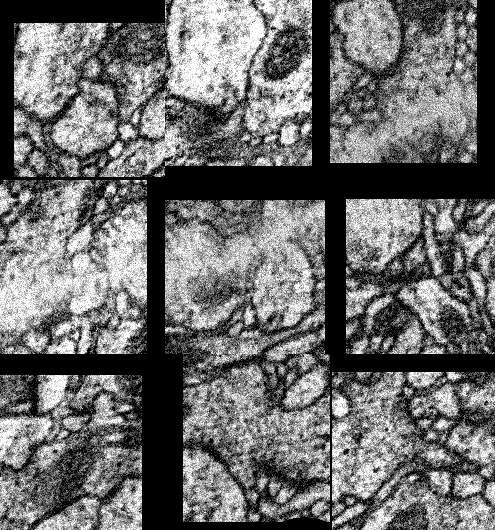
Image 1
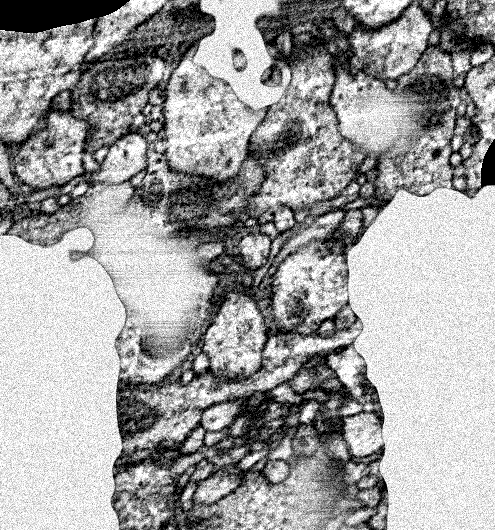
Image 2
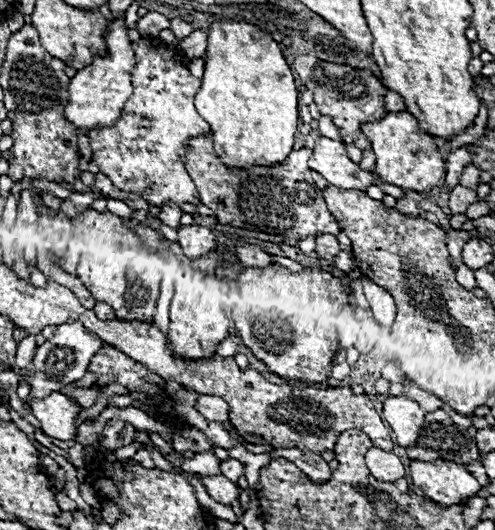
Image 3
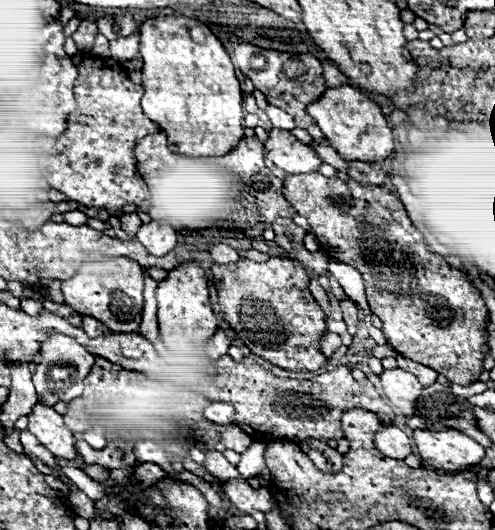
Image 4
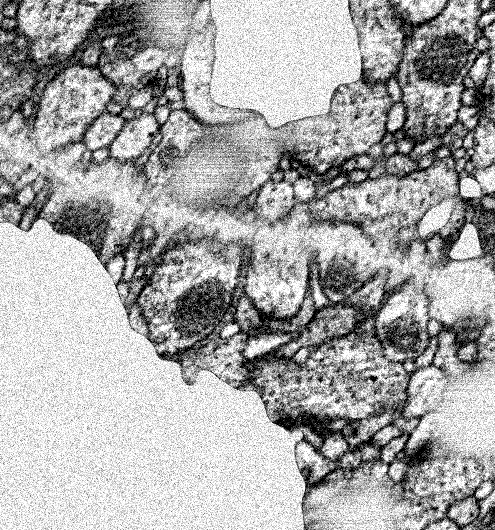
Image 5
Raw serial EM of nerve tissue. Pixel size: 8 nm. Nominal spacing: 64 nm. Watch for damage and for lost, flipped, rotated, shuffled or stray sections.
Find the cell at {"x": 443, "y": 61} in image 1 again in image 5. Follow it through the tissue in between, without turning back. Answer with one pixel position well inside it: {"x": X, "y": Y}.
{"x": 439, "y": 54}

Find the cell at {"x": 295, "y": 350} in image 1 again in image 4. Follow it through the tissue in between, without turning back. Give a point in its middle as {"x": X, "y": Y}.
{"x": 221, "y": 413}

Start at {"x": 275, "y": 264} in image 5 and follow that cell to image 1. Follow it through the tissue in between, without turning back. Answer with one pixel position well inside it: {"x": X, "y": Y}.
{"x": 283, "y": 294}

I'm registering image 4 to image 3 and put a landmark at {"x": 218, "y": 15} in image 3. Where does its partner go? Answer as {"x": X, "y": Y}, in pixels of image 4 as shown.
{"x": 151, "y": 17}

